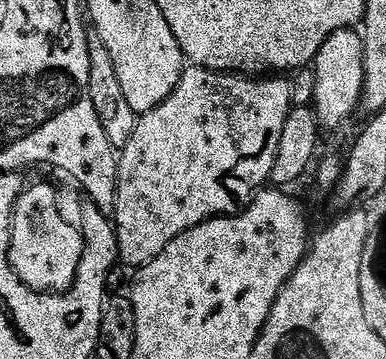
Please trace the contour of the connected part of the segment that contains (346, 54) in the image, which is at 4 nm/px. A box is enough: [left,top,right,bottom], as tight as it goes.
[311,28,365,128]

